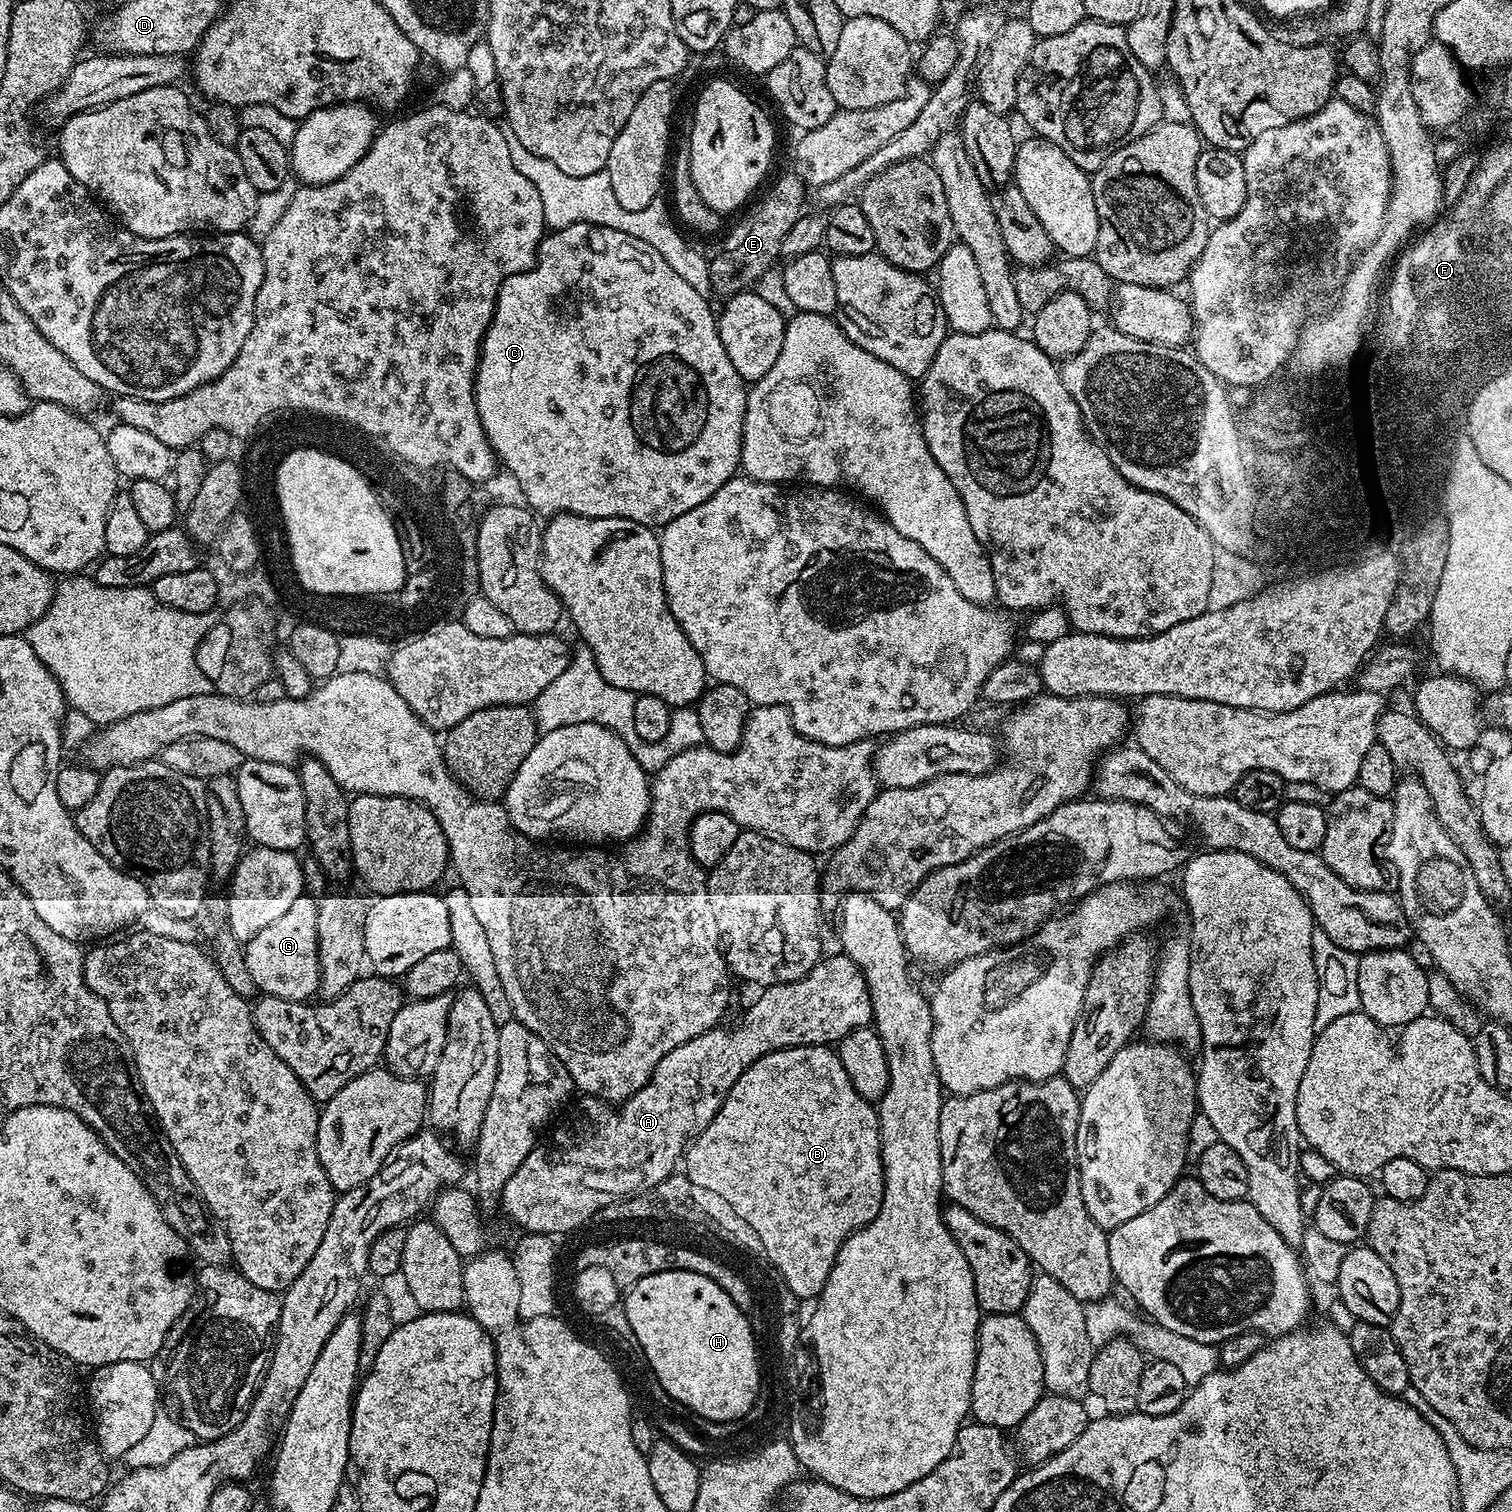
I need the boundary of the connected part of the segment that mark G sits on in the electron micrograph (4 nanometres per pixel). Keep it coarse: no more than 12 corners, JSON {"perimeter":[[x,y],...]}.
{"perimeter":[[317,901],[243,945],[265,996],[311,1001],[320,987]]}

